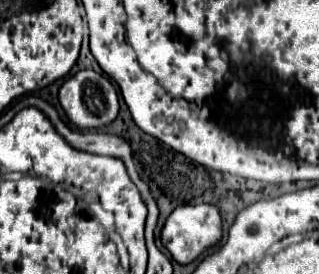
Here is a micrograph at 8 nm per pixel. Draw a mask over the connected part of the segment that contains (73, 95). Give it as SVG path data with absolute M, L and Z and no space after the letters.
M82 69L76 75L72 75L70 79L66 79L64 85L60 87L58 99L60 99L60 105L62 105L68 121L72 125L76 125L78 129L100 129L100 127L106 127L106 125L116 121L118 111L120 111L116 87L112 85L112 81L106 75L96 73L92 69Z

